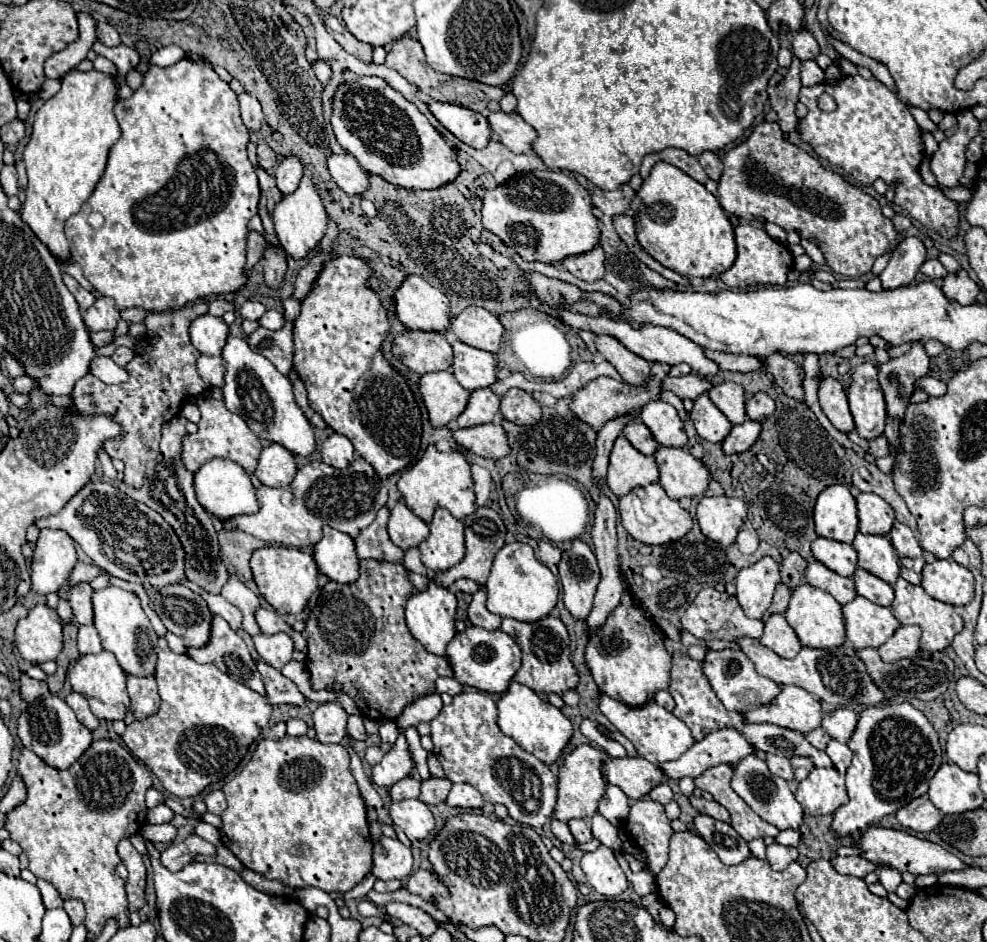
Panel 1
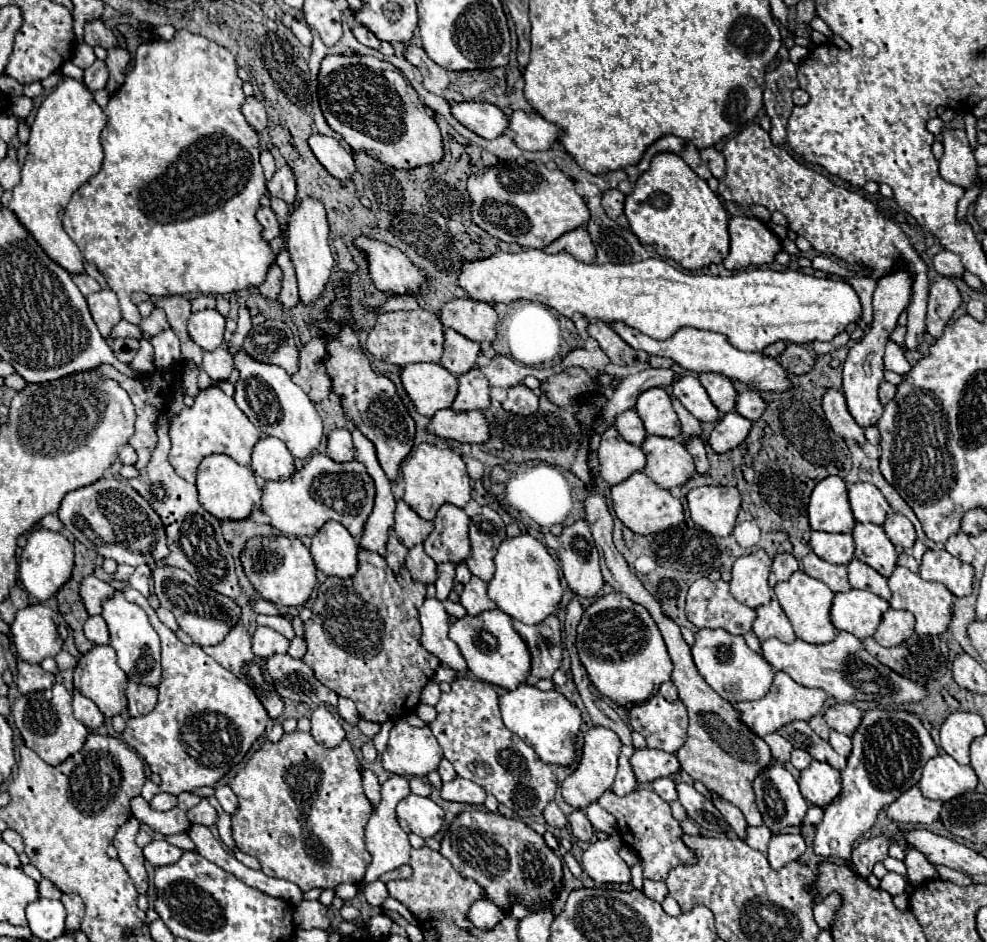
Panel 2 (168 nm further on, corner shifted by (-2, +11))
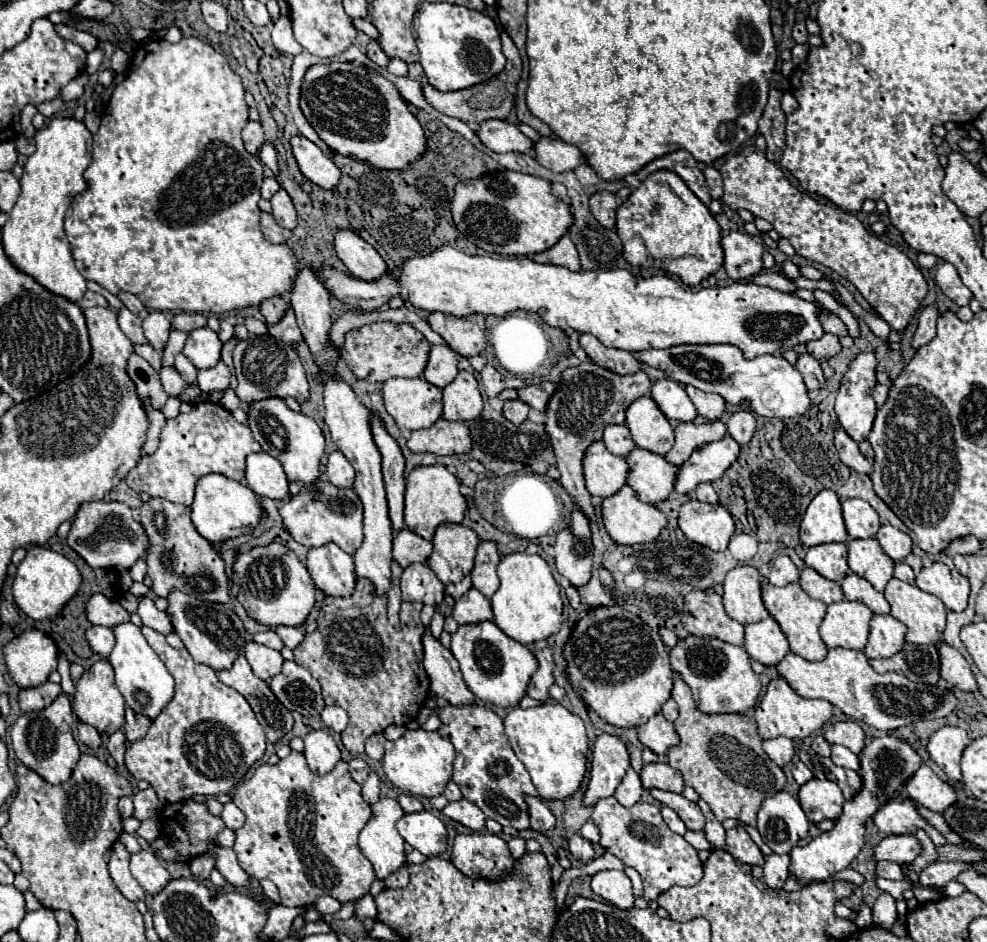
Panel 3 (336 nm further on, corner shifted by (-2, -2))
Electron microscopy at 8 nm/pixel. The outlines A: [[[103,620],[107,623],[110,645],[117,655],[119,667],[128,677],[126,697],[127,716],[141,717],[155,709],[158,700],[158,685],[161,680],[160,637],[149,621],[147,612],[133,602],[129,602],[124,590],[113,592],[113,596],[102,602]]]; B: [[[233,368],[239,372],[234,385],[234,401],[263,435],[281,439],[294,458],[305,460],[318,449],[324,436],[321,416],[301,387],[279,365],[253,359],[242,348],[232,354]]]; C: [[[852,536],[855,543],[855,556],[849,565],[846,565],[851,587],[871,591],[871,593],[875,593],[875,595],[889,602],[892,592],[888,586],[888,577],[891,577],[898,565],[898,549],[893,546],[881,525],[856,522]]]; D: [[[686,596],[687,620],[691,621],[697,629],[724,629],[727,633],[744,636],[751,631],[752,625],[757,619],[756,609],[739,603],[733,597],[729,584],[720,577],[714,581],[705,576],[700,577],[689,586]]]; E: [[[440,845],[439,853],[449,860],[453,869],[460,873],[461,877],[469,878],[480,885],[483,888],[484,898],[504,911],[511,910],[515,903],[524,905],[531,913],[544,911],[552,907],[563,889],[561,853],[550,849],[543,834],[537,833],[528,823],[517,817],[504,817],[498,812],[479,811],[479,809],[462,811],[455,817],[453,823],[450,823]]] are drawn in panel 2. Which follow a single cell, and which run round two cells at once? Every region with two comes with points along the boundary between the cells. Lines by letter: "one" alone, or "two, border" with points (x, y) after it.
A: two, border (128, 680), (143, 684), (157, 687)
B: one
C: two, border (854, 557), (856, 556), (866, 562), (887, 578)
D: one
E: one

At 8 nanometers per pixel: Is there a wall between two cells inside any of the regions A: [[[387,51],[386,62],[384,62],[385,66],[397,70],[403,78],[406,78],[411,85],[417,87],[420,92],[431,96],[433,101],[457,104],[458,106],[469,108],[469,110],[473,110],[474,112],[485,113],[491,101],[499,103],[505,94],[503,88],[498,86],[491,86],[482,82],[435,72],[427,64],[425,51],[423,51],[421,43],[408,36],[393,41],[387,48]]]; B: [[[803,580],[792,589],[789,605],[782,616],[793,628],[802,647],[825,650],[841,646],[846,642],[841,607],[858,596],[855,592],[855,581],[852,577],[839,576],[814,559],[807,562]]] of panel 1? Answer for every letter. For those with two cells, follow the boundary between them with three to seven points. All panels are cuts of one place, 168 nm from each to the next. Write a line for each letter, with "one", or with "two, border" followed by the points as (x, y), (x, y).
A: one
B: two, border (804, 581), (823, 589), (841, 605)

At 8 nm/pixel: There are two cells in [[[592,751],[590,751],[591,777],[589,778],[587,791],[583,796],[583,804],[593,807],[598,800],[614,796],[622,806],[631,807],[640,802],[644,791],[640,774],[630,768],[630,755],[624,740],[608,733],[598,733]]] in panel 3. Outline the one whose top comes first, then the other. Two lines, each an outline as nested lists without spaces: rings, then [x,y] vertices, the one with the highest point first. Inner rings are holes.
[[[598,733],[590,751],[591,777],[583,804],[593,807],[598,800],[614,796],[630,767],[630,755],[624,740],[608,733]]]
[[[629,767],[625,777],[617,786],[614,797],[622,806],[631,807],[636,802],[640,802],[641,794],[644,791],[640,774]]]

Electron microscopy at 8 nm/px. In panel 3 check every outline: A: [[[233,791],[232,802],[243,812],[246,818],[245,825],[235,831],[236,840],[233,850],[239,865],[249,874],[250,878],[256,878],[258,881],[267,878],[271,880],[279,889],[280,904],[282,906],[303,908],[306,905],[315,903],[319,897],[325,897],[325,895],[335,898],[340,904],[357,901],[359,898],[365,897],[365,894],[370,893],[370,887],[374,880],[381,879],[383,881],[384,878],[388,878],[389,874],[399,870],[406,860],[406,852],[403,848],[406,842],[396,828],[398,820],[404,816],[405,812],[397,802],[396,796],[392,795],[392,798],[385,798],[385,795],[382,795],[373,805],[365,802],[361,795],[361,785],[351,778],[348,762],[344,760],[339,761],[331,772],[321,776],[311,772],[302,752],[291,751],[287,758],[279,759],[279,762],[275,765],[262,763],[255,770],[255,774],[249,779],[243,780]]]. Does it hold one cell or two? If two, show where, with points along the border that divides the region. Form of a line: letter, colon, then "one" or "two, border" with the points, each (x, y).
A: two, border (371, 805), (370, 816), (358, 832), (357, 845), (362, 855), (372, 865), (377, 878)

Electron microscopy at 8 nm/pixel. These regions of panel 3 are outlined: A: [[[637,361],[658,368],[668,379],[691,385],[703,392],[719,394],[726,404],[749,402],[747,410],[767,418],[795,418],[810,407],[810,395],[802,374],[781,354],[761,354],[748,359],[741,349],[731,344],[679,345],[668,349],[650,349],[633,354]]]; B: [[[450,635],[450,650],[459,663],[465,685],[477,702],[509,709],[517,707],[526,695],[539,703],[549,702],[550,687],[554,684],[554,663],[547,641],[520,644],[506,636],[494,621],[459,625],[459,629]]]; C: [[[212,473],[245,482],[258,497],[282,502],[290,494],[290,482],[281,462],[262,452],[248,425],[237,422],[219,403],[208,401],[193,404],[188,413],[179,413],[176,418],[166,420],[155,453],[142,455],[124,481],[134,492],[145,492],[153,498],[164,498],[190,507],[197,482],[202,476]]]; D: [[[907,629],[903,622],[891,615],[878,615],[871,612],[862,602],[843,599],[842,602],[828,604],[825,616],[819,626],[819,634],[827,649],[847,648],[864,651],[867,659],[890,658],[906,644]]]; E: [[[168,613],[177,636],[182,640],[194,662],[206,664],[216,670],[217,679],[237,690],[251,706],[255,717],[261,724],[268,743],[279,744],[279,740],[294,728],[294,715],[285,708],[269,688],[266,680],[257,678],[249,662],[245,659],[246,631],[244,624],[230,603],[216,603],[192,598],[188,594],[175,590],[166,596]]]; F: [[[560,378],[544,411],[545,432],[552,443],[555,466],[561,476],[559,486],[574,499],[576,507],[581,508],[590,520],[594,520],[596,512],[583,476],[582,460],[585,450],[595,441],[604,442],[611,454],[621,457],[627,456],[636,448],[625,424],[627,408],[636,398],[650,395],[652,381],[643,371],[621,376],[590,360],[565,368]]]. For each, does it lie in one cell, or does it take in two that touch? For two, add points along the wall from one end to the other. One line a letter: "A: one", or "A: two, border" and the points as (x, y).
A: one
B: two, border (528, 645), (527, 647), (536, 658), (537, 668), (529, 679), (526, 688), (527, 694)
C: two, border (261, 452), (252, 452), (245, 459), (245, 481)
D: two, border (874, 614), (868, 623), (868, 637), (864, 650)
E: two, border (243, 655), (240, 654), (228, 668), (216, 671)
F: two, border (624, 423), (607, 425), (602, 431), (602, 440)

